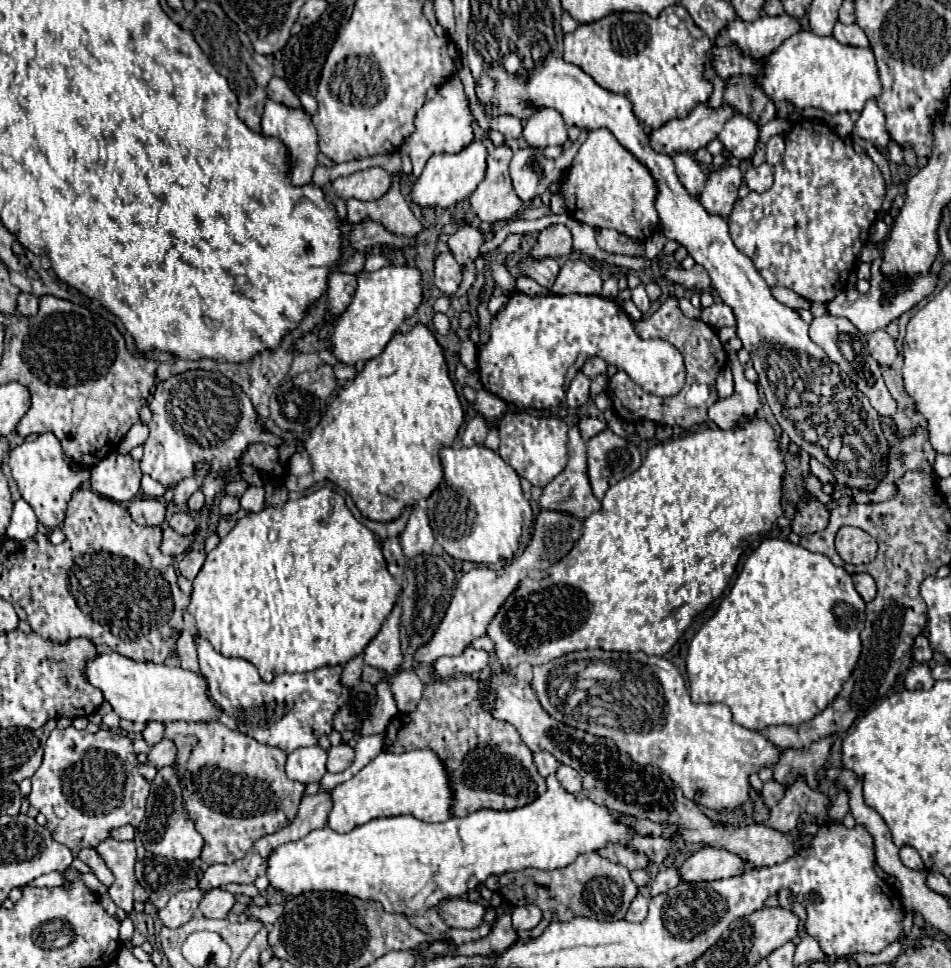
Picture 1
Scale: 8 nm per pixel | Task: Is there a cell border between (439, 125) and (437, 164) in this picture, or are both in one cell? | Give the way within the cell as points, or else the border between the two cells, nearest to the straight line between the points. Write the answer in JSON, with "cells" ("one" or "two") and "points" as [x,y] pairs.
{"cells":"two","points":[[416,177],[422,174],[428,159],[432,155],[438,153],[460,153],[462,149],[468,147],[475,140]]}

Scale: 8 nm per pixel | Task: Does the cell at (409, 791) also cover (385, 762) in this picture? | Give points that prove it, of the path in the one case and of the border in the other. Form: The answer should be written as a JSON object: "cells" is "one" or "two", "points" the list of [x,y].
{"cells":"one","points":[[405,791]]}

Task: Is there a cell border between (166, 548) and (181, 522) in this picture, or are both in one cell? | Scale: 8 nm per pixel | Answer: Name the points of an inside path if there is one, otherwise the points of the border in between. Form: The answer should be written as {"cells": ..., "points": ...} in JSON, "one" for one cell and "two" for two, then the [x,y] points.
{"cells":"two","points":[[170,527],[176,533],[179,533],[184,537],[196,534]]}

